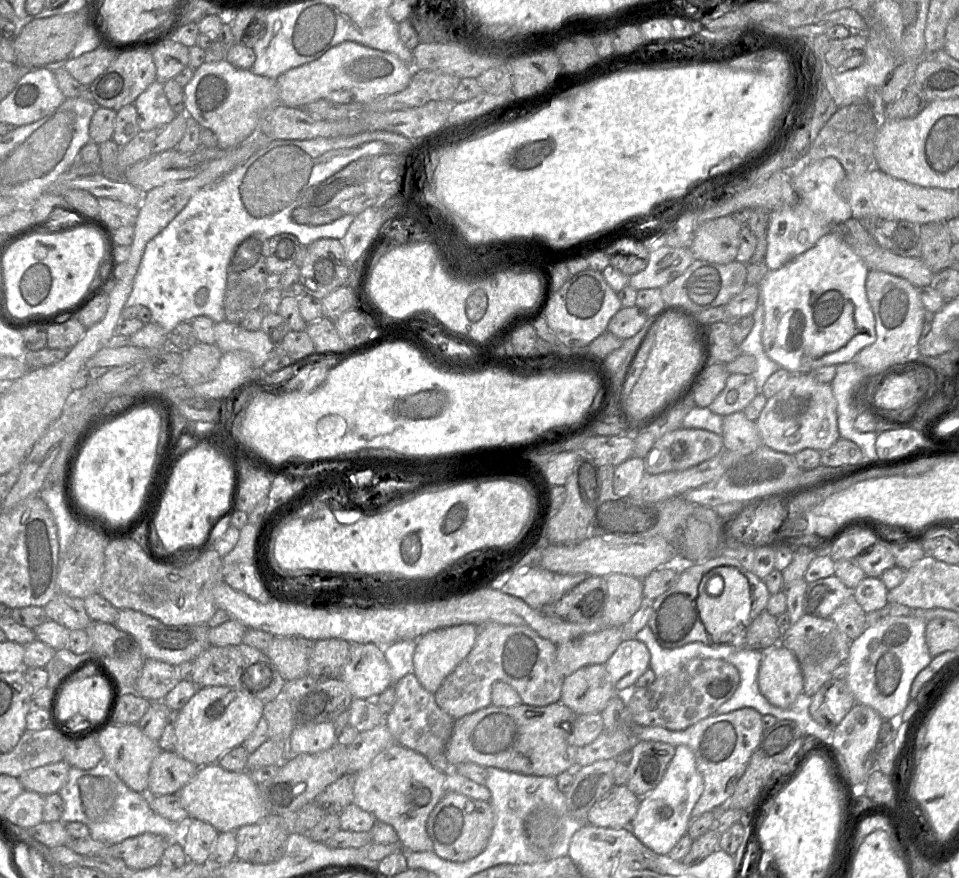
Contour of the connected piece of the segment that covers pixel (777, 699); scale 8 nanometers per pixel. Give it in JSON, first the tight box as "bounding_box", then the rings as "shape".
{"bounding_box":[759,644,804,709],"shape":[[[780,644],[761,652],[759,690],[772,705],[786,709],[803,692],[804,683],[800,665],[794,654]]]}

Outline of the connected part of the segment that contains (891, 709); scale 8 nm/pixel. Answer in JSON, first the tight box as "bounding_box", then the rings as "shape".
{"bounding_box":[846,616,932,722],"shape":[[[908,616],[884,617],[867,625],[862,634],[851,640],[847,659],[848,675],[846,682],[855,697],[856,703],[876,710],[884,720],[902,722],[902,715],[910,702],[910,691],[916,676],[932,661],[926,642],[927,621]]]}

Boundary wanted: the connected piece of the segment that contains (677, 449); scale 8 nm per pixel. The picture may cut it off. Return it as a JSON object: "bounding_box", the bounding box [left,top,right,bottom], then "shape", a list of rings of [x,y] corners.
{"bounding_box":[643,427,723,475],"shape":[[[680,427],[655,442],[643,458],[645,472],[655,475],[686,470],[723,450],[721,435],[703,429]]]}

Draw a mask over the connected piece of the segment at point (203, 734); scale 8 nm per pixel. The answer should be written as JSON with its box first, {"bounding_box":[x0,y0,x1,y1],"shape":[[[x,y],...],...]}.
{"bounding_box":[174,686,264,767],"shape":[[[229,686],[198,688],[178,712],[174,752],[197,767],[217,763],[223,754],[242,745],[255,730],[263,718],[264,704],[249,693]]]}

